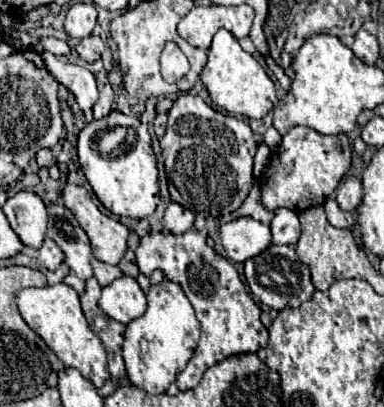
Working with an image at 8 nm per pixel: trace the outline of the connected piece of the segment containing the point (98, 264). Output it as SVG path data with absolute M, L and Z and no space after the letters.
M93 259L91 263L93 263L95 279L99 281L99 285L101 285L101 287L109 285L111 281L115 281L117 277L121 277L121 275L123 275L123 273L121 273L121 269L119 269L117 265L109 265L109 263L103 263L103 261L97 261L97 259Z

